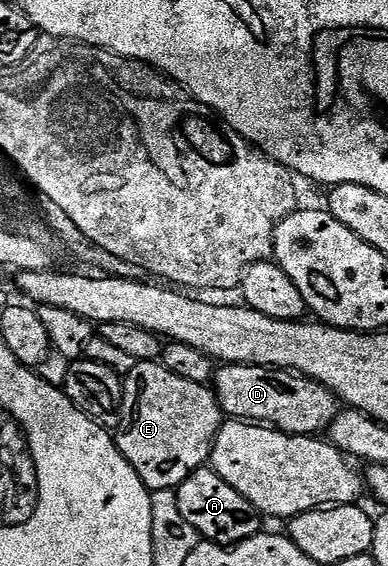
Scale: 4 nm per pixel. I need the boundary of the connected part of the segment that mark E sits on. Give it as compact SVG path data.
M160 360L138 361L134 369L124 374L121 390L121 422L115 430L117 450L125 456L127 463L139 475L139 479L149 490L176 489L197 469L210 460L213 440L223 424L221 405L217 394L209 385L190 383L175 375Z

